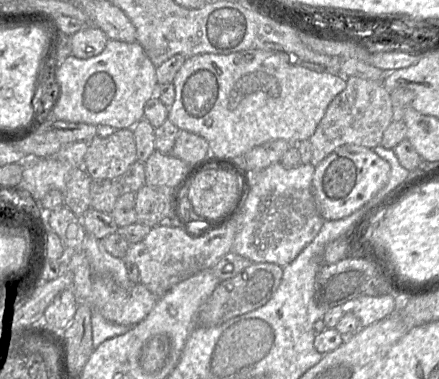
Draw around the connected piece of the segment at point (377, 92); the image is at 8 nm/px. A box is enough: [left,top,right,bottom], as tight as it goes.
[309,77,393,167]

